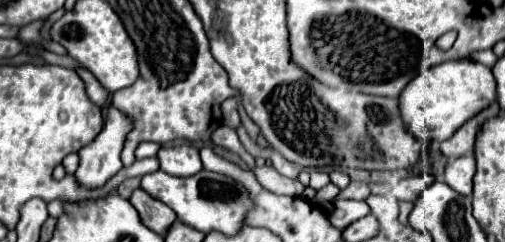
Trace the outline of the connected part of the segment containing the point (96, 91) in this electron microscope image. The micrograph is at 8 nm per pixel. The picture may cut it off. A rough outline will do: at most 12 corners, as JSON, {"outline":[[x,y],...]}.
{"outline":[[87,69],[75,71],[84,81],[88,98],[104,108],[109,94]]}

